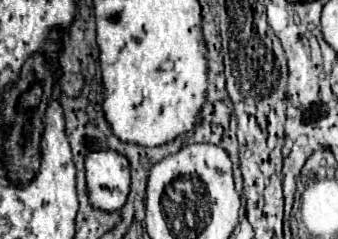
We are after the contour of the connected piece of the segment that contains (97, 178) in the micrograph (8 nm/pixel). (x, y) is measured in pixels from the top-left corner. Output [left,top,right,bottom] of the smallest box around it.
[84,150,130,212]

